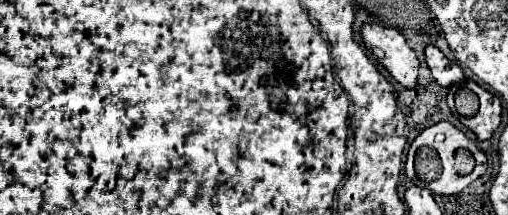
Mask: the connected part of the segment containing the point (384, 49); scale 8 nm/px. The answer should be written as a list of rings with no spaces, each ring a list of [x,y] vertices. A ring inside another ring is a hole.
[[[365,23],[361,25],[361,37],[365,47],[373,53],[373,57],[377,57],[377,61],[403,87],[413,89],[417,85],[419,75],[417,55],[397,29],[381,27],[377,23]]]

